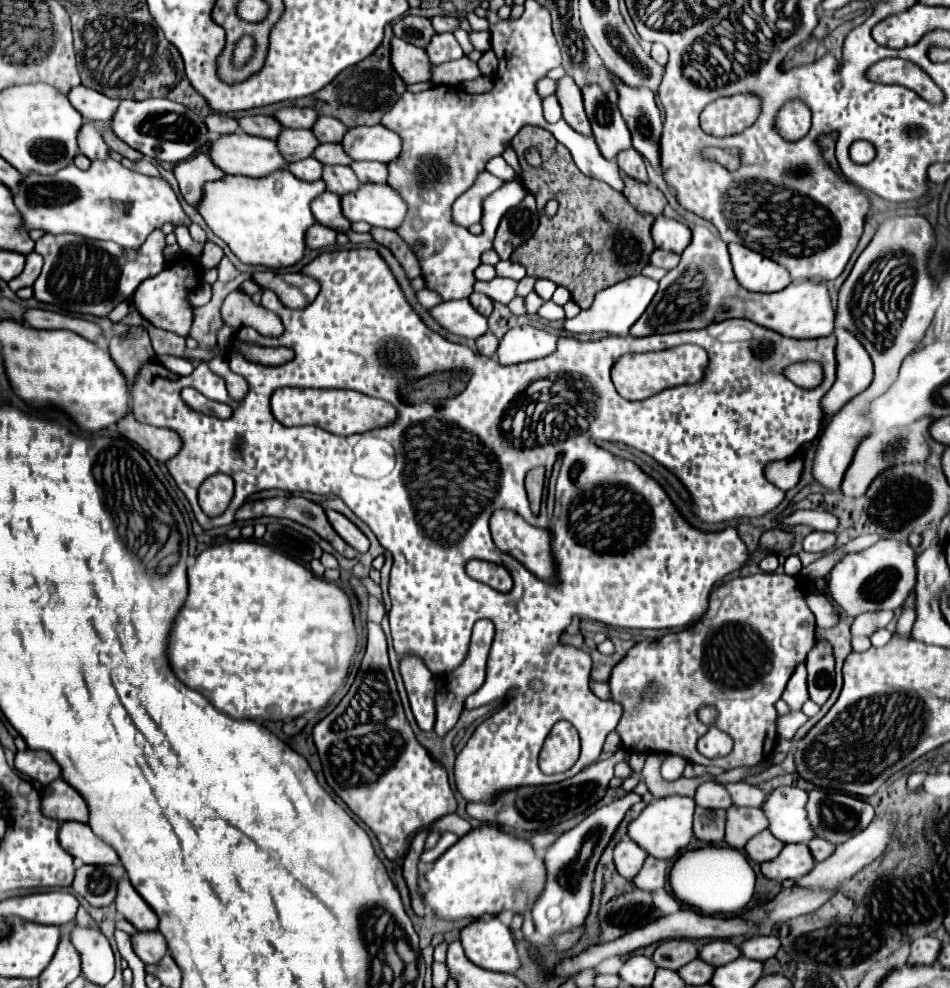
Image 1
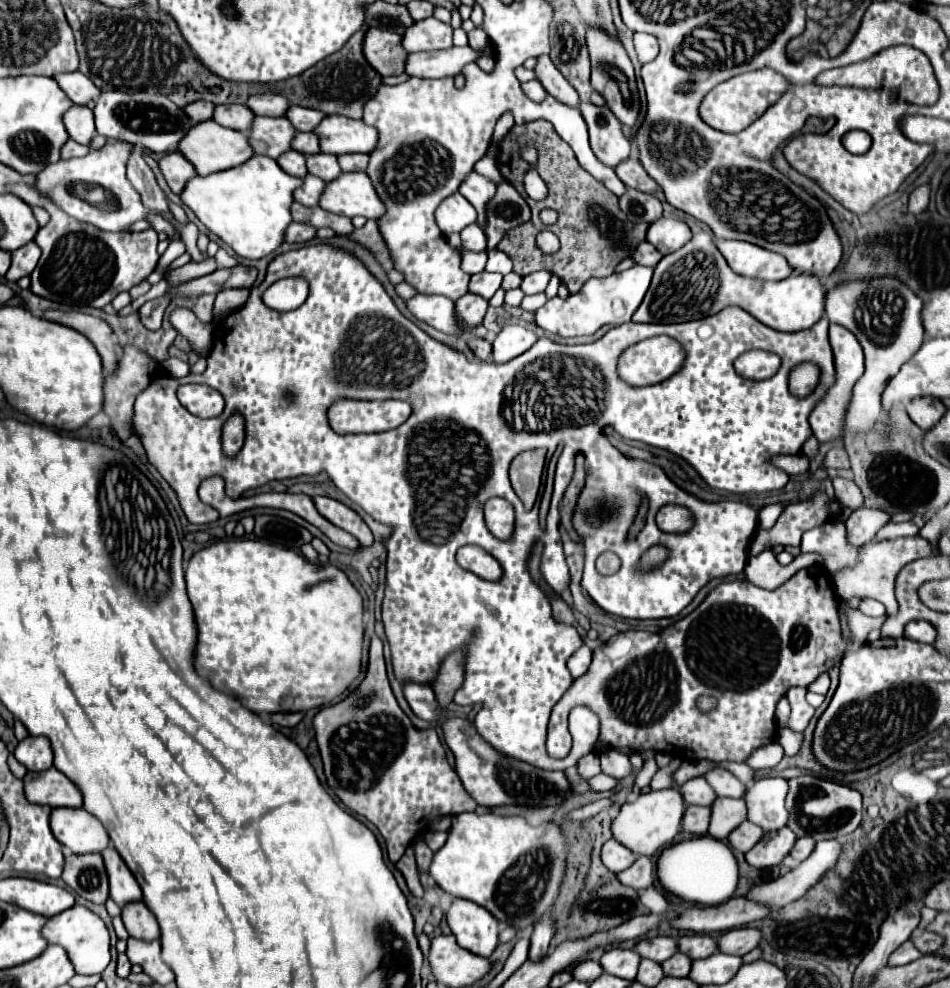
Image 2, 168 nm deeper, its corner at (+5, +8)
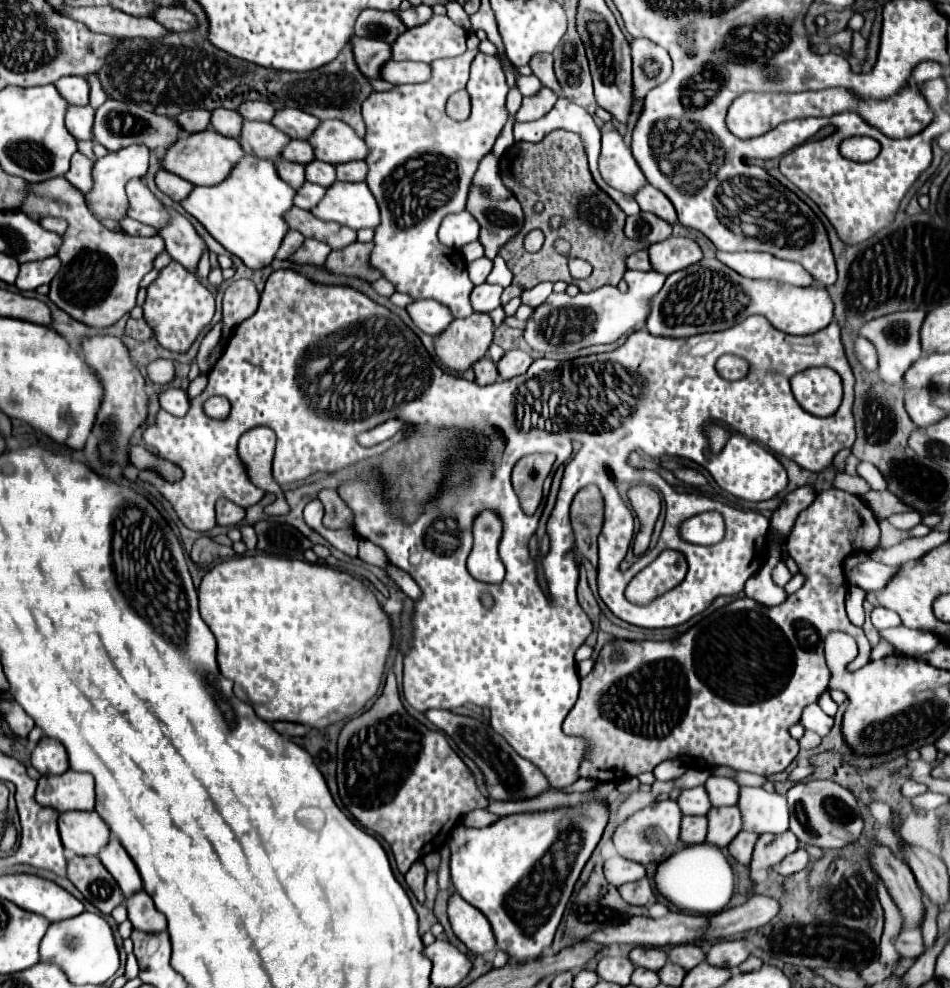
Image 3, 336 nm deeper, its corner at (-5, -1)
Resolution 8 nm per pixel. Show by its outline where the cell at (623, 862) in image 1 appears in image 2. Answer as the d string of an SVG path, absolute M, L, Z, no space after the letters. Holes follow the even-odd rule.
M607 840L601 850L601 860L613 874L619 874L635 862L635 854L627 850L623 844L615 840Z

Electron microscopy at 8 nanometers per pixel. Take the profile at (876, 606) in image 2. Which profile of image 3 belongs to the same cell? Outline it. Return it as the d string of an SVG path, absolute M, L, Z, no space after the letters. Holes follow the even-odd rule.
M875 607L873 613L871 613L871 621L873 625L881 631L881 629L887 629L887 627L897 627L901 625L901 619L897 613L885 609L885 607Z

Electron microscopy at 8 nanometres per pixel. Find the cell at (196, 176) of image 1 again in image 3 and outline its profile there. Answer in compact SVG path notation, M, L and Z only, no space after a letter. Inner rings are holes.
M165 169L157 171L155 183L173 201L183 201L191 193L191 189L193 189L193 185L187 179L179 179L179 175L173 175L171 171L165 171Z

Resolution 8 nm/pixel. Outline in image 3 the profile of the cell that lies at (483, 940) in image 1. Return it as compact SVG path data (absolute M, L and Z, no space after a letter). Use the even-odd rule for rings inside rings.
M453 895L449 899L449 921L453 927L453 933L467 945L467 949L475 955L485 955L497 947L491 923L487 917L469 905L461 895Z

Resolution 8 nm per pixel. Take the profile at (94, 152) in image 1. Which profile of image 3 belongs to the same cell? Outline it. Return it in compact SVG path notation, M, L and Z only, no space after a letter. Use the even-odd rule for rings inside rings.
M71 105L65 115L65 125L77 141L93 139L93 119L95 119L95 111L91 105L85 105L85 107Z

